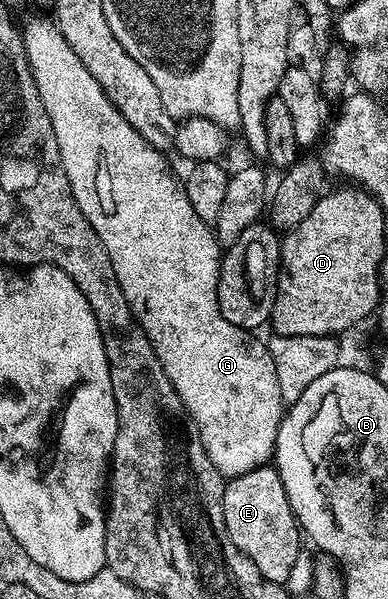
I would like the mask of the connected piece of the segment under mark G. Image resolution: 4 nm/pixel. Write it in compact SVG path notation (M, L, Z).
M35 17L27 26L22 26L21 36L31 74L37 83L41 103L45 107L45 115L49 115L49 123L53 127L53 135L57 139L57 151L61 155L61 163L63 170L67 173L75 205L81 207L81 215L85 215L85 219L89 219L93 231L97 231L97 235L113 263L113 275L117 275L117 283L129 303L131 313L139 320L139 325L145 331L157 359L161 359L161 367L165 367L165 375L169 375L169 383L173 383L177 395L181 395L181 403L187 408L187 416L191 424L194 425L195 432L198 433L213 467L217 467L217 471L223 474L224 478L230 479L237 475L245 475L245 471L253 471L257 467L268 464L275 456L277 431L279 424L283 422L285 412L285 406L281 399L281 387L277 383L275 357L267 350L266 340L258 341L255 338L258 336L252 330L237 327L233 323L229 323L229 319L225 319L225 315L221 315L219 310L221 246L214 228L208 222L200 219L197 216L197 211L193 211L193 203L189 203L189 195L184 182L180 178L178 181L170 173L171 165L163 158L166 157L164 150L155 149L149 143L145 143L145 139L141 139L141 135L137 135L137 131L133 131L133 127L129 127L129 119L125 119L125 115L121 115L121 111L117 111L117 107L111 102L109 95L105 95L101 83L97 83L97 79L93 79L93 75L89 75L89 67L85 67L85 63L81 63L81 59L77 59L77 51L73 51L73 47L69 47L69 43L65 43L65 35L61 35L59 26L55 24L54 20L47 18L46 21L43 17Z

